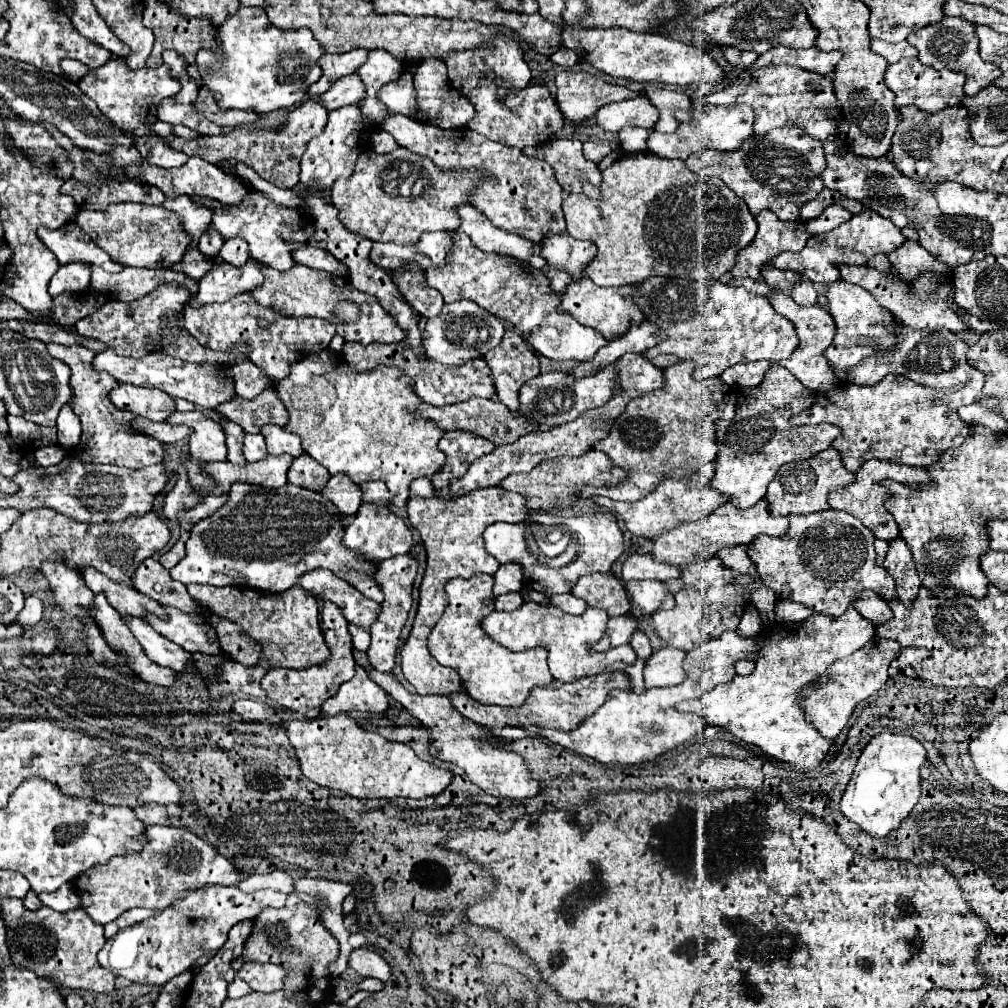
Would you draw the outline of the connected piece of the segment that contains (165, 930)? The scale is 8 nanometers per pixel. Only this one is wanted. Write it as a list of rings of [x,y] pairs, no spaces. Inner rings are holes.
[[[204,886],[198,890],[184,890],[180,894],[180,898],[174,900],[158,916],[150,918],[148,922],[138,922],[134,926],[128,926],[124,930],[120,930],[116,936],[108,938],[104,948],[98,952],[98,962],[102,968],[110,970],[112,974],[122,976],[122,978],[136,982],[136,984],[150,984],[150,986],[166,984],[170,978],[192,968],[198,958],[220,950],[234,924],[238,924],[242,920],[256,918],[258,912],[266,906],[282,908],[282,906],[286,906],[286,898],[288,898],[286,894],[276,892],[276,890],[256,890],[252,894],[246,894],[238,886]]]

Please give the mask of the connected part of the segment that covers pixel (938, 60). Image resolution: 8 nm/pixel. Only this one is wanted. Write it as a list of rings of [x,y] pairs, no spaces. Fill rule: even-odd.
[[[942,18],[942,22],[924,26],[920,32],[910,34],[908,38],[910,44],[914,44],[914,48],[918,50],[918,60],[926,66],[932,68],[948,68],[948,70],[956,70],[962,72],[966,76],[966,84],[964,84],[964,92],[976,94],[980,88],[990,86],[994,82],[994,78],[1000,76],[998,66],[984,62],[978,54],[978,36],[976,36],[976,26],[972,22],[966,22],[964,18]]]

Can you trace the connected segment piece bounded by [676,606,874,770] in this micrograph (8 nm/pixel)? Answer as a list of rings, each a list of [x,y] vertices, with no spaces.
[[[850,606],[842,616],[810,616],[802,622],[774,626],[767,635],[762,645],[762,658],[758,658],[752,674],[734,676],[730,682],[718,684],[708,692],[716,694],[716,698],[704,696],[704,704],[702,698],[698,698],[680,702],[676,710],[704,716],[710,724],[714,720],[716,726],[722,726],[734,738],[762,748],[764,754],[802,770],[812,770],[828,756],[830,742],[806,722],[798,704],[800,688],[820,678],[834,660],[862,648],[874,636],[874,624]]]

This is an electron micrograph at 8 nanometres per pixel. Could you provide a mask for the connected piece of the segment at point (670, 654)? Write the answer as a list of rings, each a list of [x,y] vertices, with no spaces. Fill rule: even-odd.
[[[660,648],[648,658],[648,664],[644,668],[644,682],[646,688],[654,686],[676,686],[686,678],[684,670],[684,658],[686,652],[678,648]]]

